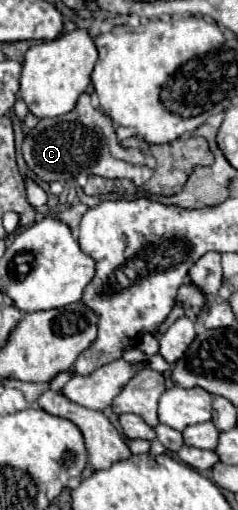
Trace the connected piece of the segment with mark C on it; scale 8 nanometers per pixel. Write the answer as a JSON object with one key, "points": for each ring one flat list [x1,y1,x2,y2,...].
{"points":[[83,93,77,101,77,107,71,113,63,117,39,121,37,127,29,131,23,143,23,157,27,161,29,171,47,183,67,181,69,177,77,177,79,173,83,173,83,175,101,175,109,179,129,177,135,181,135,185,141,187,153,175,153,169,115,159,109,151,103,131,95,123,93,113,95,113,95,107,91,105,91,97,89,93]]}

